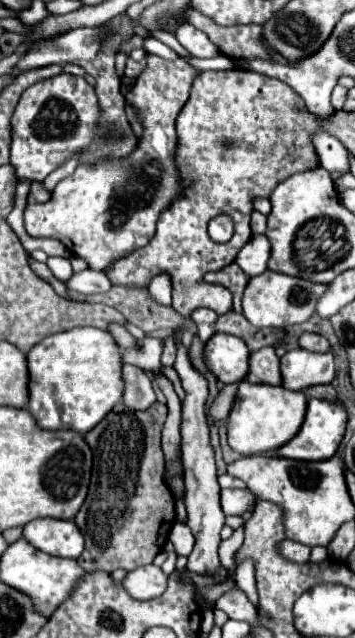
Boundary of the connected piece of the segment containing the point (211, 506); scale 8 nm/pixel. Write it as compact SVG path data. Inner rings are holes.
M181 340L177 342L177 360L173 368L177 370L183 390L185 390L185 402L183 402L183 422L181 422L181 436L183 436L183 464L185 464L185 506L187 506L187 526L195 534L195 544L191 556L187 558L187 568L197 572L215 572L219 566L217 546L221 542L219 532L225 524L225 514L219 506L219 484L217 484L217 472L215 472L215 460L213 460L213 448L209 444L209 424L205 418L205 398L207 398L207 382L205 378L193 370L187 348L181 346ZM193 558L199 558L193 562Z

